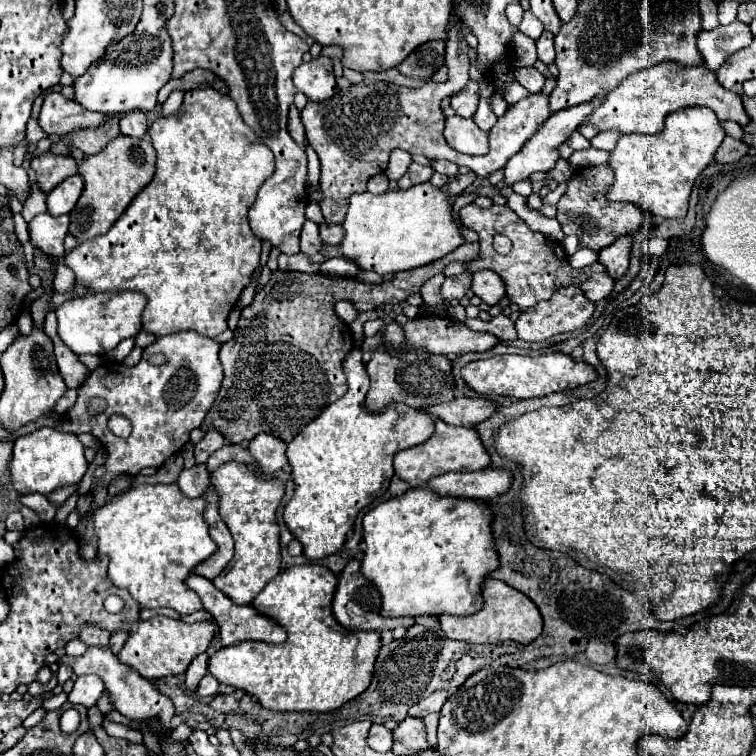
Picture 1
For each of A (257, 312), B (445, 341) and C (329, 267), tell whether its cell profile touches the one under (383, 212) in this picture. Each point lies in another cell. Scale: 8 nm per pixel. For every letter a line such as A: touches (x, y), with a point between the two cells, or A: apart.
A: touches (431, 261)
B: apart
C: touches (352, 261)

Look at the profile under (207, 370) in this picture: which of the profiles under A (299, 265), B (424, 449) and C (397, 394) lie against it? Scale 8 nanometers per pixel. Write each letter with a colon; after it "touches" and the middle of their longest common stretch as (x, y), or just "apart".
A: apart
B: apart
C: apart

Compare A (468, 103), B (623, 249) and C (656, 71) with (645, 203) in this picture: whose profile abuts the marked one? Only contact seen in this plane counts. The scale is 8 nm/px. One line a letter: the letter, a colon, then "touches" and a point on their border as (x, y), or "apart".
A: apart
B: apart
C: touches (671, 113)

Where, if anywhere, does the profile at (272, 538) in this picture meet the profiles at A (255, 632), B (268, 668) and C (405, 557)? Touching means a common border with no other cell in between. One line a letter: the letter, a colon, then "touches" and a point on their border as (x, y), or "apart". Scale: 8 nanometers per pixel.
A: touches (227, 595)
B: touches (264, 587)
C: apart

